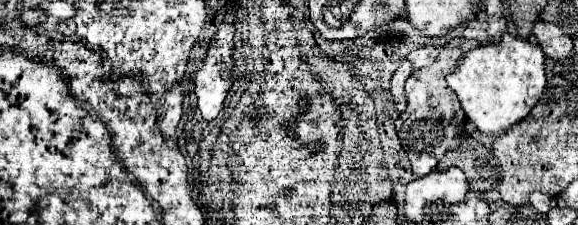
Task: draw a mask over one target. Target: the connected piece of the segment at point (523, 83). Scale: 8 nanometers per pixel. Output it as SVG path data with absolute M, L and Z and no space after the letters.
M506 33L498 45L470 51L470 55L462 59L458 71L446 79L460 97L466 117L474 121L480 131L496 135L526 119L530 109L542 99L546 85L544 53L538 45Z

